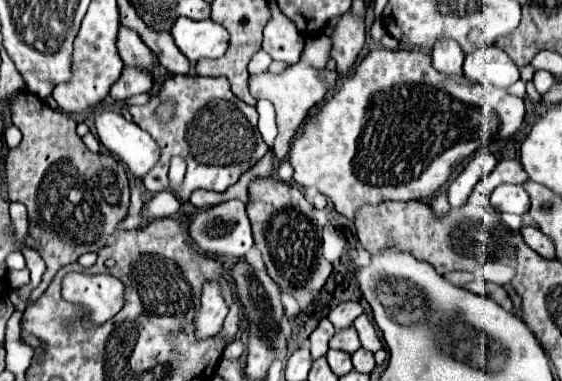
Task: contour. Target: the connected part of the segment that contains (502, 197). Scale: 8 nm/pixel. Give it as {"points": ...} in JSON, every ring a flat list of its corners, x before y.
{"points":[[501,184,491,196,491,204,497,212,509,212,517,216,523,216,529,210,527,192,517,184]]}

